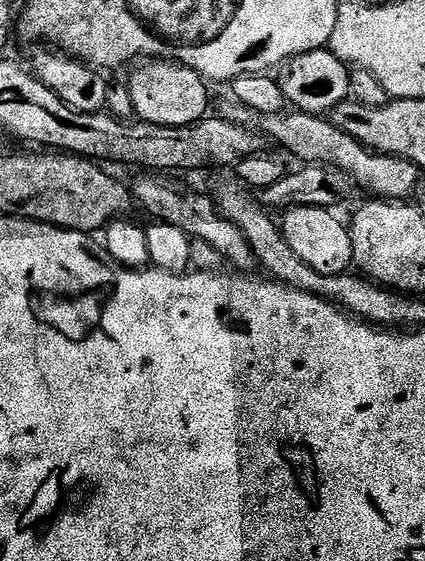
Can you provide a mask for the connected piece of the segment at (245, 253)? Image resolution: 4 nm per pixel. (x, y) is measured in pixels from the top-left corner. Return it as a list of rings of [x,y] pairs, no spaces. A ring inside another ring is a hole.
[[[143,173],[139,180],[133,183],[133,199],[136,204],[139,203],[147,211],[155,214],[154,218],[160,223],[172,223],[190,235],[192,239],[209,241],[217,253],[228,264],[231,263],[236,272],[251,273],[256,270],[257,262],[253,249],[249,241],[245,241],[245,233],[233,221],[226,219],[219,210],[219,204],[210,194],[202,195],[199,191],[186,191],[185,188],[179,187],[178,178],[168,178],[163,173]],[[167,179],[171,179],[167,183]]]

